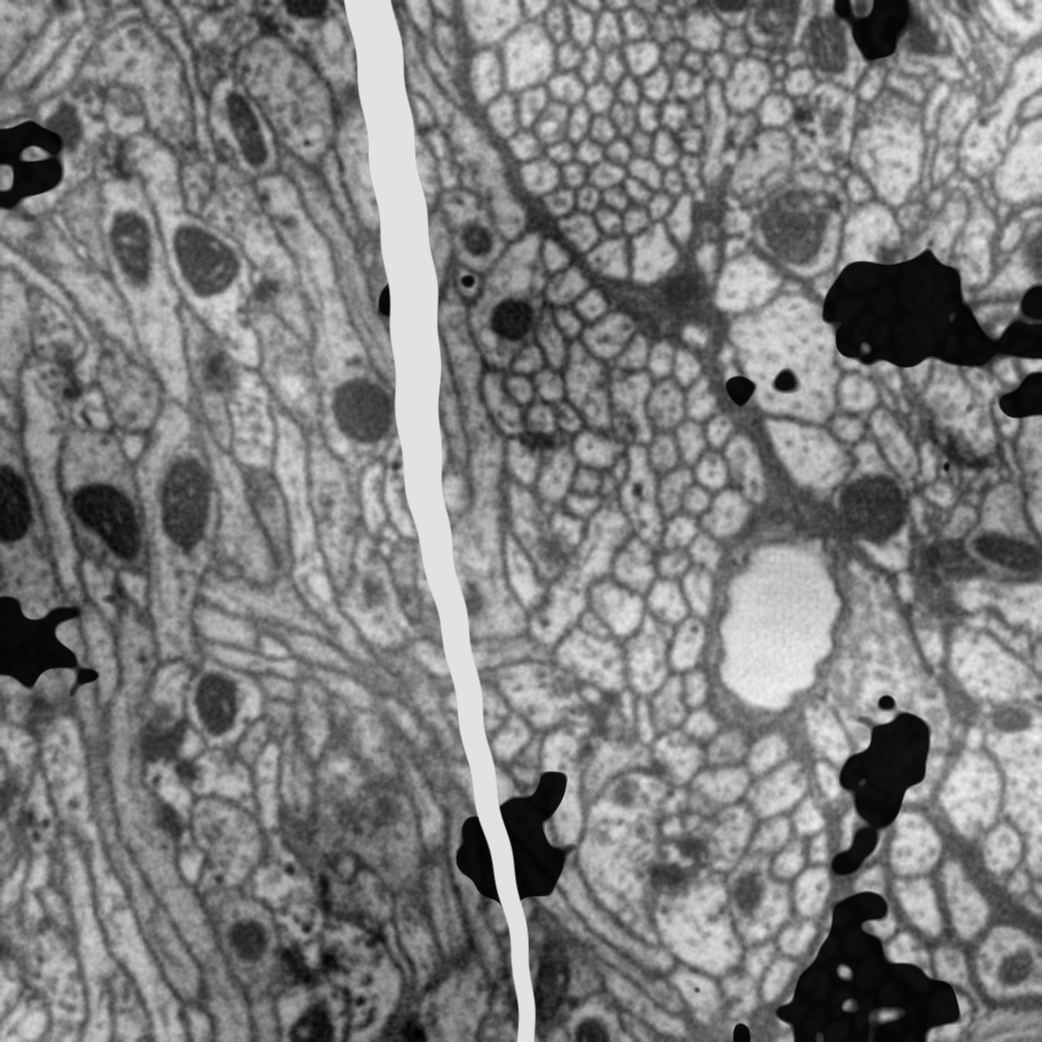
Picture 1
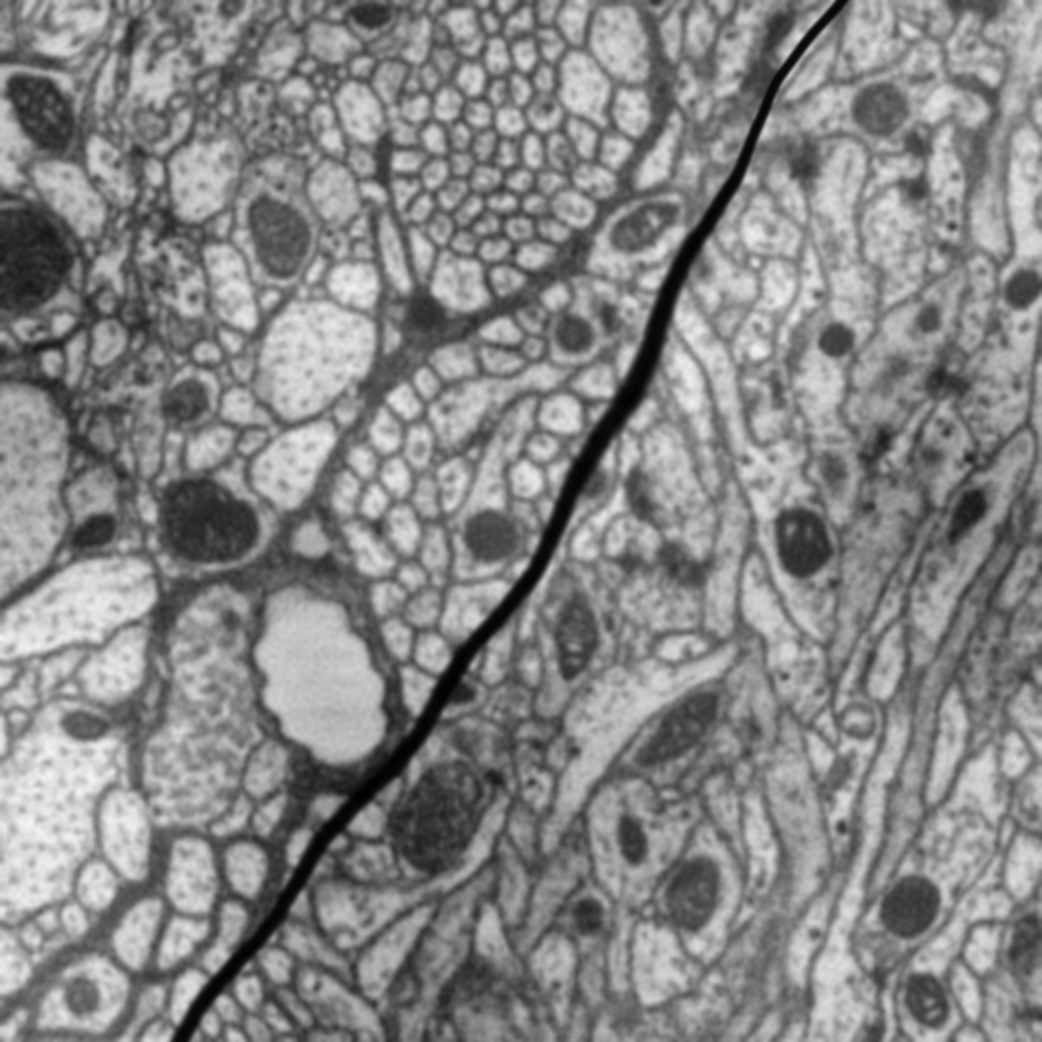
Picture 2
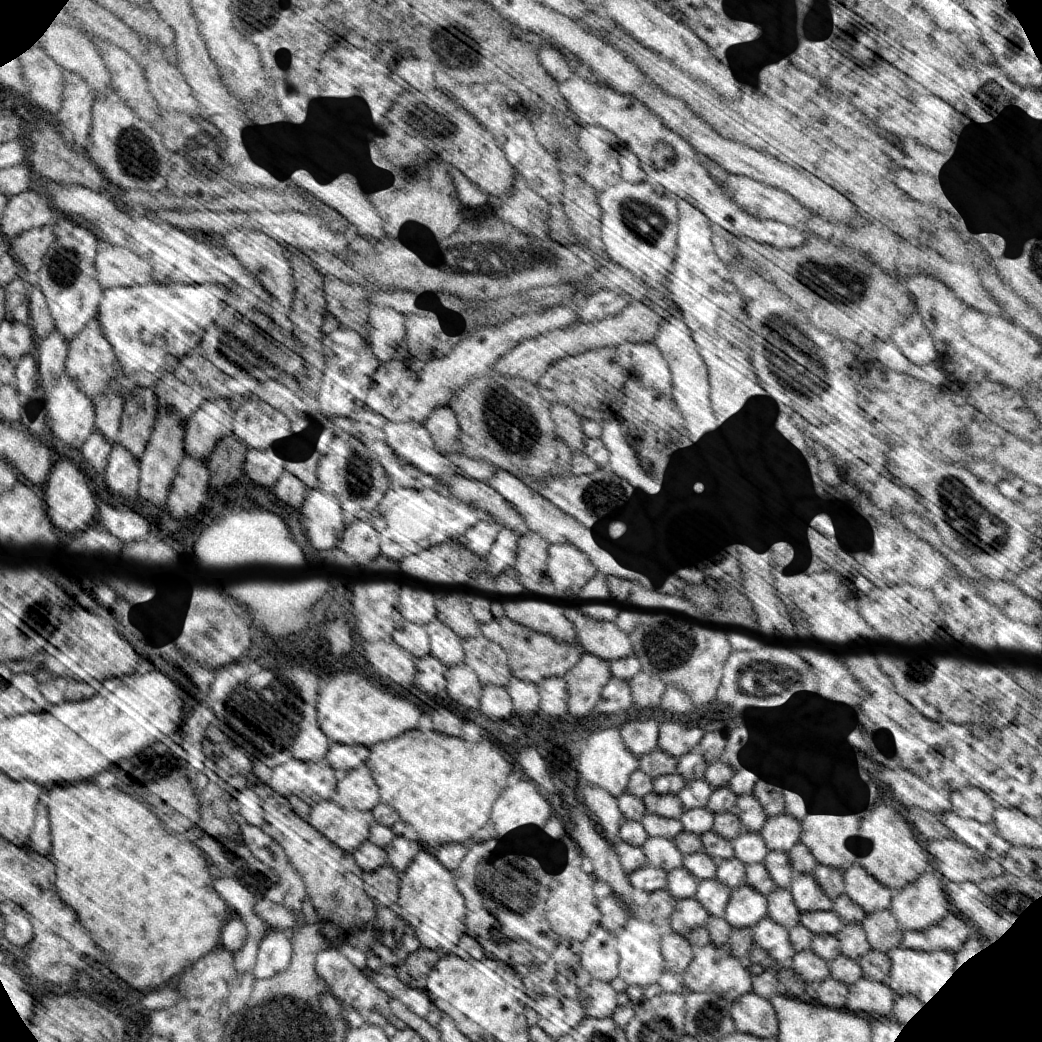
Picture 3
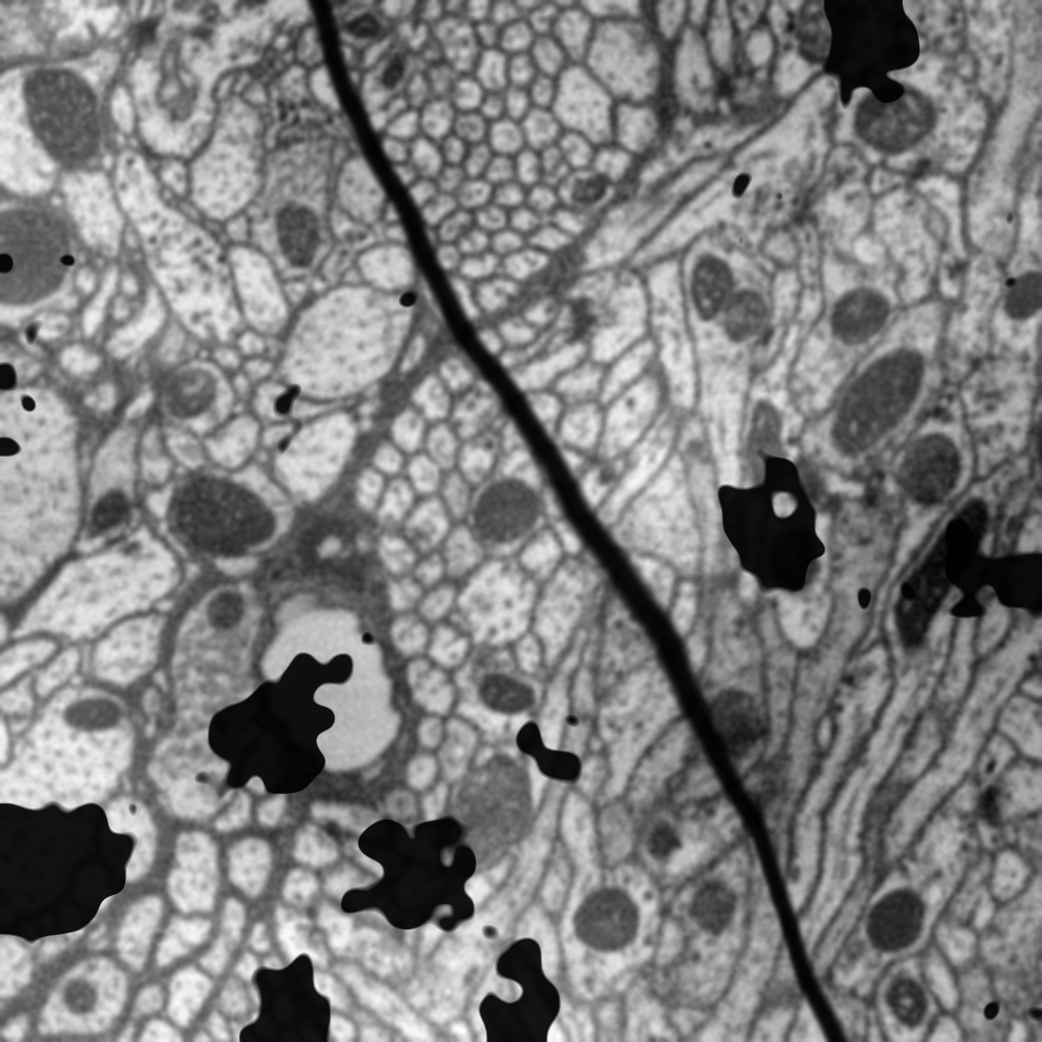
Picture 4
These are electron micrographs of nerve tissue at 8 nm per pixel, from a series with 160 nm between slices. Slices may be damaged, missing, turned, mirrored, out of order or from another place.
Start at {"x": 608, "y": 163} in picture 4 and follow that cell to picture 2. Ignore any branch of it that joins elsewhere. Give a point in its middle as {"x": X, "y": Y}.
{"x": 616, "y": 151}

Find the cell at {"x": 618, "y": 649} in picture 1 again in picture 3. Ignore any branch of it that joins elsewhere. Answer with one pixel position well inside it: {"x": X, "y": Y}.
{"x": 412, "y": 443}

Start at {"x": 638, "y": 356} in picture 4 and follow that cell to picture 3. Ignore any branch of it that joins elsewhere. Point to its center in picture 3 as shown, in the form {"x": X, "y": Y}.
{"x": 540, "y": 515}

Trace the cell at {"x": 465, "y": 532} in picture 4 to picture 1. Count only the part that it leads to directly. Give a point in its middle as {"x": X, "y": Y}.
{"x": 671, "y": 487}

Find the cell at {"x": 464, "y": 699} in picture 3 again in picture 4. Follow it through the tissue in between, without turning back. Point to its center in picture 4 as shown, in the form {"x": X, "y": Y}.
{"x": 407, "y": 430}

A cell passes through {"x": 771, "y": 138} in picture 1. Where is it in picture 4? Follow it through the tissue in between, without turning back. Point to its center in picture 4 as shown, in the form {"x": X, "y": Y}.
{"x": 362, "y": 188}

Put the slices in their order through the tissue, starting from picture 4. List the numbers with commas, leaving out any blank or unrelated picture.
4, 2, 3, 1

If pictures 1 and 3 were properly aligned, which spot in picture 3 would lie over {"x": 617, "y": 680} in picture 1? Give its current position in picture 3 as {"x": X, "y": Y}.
{"x": 354, "y": 467}

